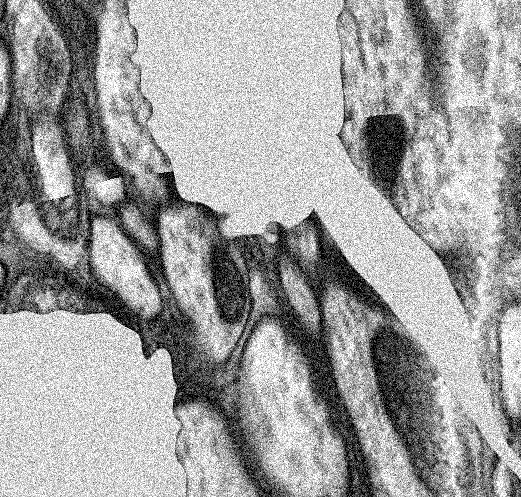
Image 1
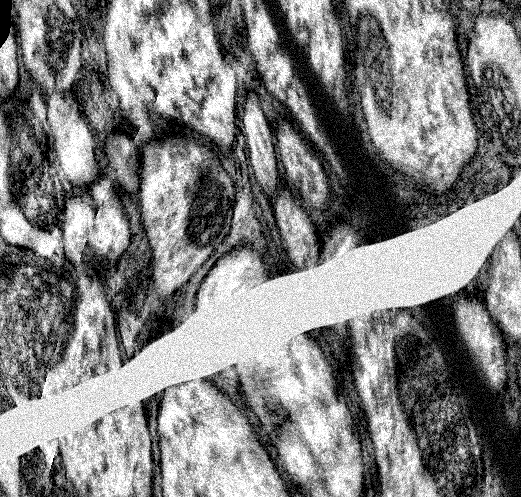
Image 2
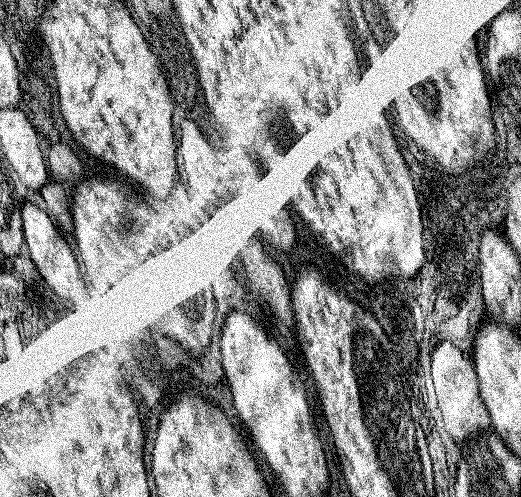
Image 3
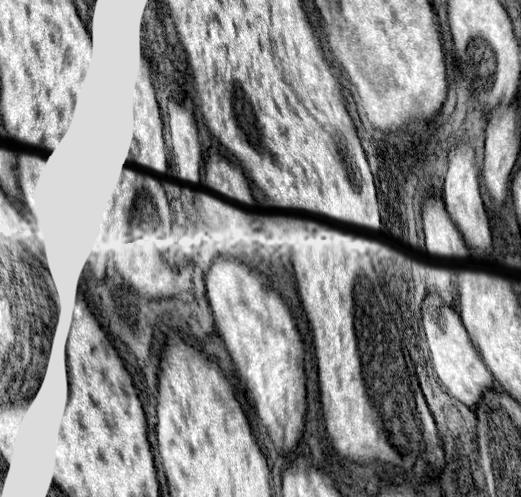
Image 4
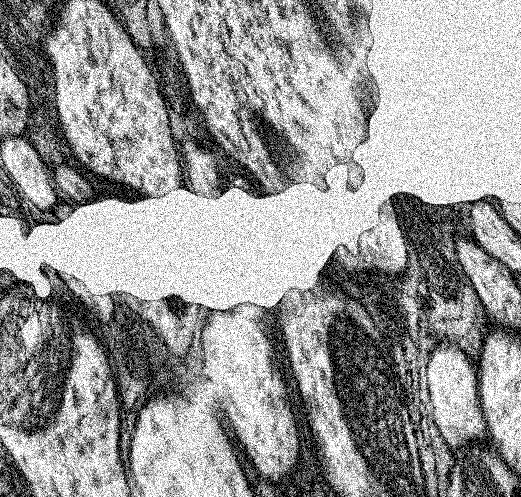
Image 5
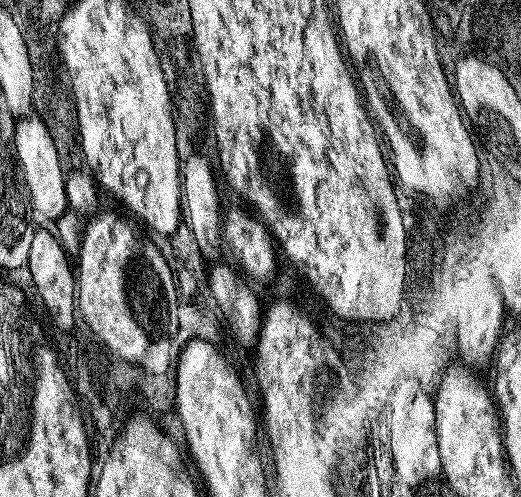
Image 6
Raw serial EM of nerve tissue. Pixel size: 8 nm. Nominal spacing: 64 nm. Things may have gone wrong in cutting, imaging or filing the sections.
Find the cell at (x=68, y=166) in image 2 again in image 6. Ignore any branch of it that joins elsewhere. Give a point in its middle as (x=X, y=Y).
(x=36, y=147)

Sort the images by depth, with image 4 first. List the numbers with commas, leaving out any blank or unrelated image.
4, 6, 3, 5, 1, 2

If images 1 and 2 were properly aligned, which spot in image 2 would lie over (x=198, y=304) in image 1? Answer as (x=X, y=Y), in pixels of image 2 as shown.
(x=166, y=230)

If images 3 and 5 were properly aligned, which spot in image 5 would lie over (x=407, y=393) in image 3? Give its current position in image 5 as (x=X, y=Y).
(x=395, y=380)

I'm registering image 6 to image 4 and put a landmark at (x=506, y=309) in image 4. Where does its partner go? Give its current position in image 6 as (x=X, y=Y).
(x=478, y=405)

